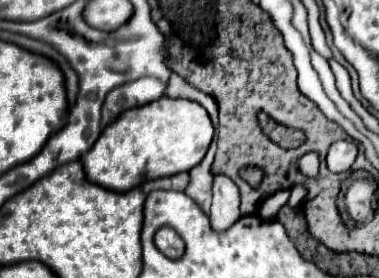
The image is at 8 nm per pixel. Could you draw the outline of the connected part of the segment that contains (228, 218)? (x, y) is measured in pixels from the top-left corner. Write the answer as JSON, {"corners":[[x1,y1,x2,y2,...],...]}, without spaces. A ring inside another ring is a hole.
{"corners":[[225,175,214,177,212,191,210,225,214,232,224,232,242,216,240,214,240,192,238,192,238,186]]}

